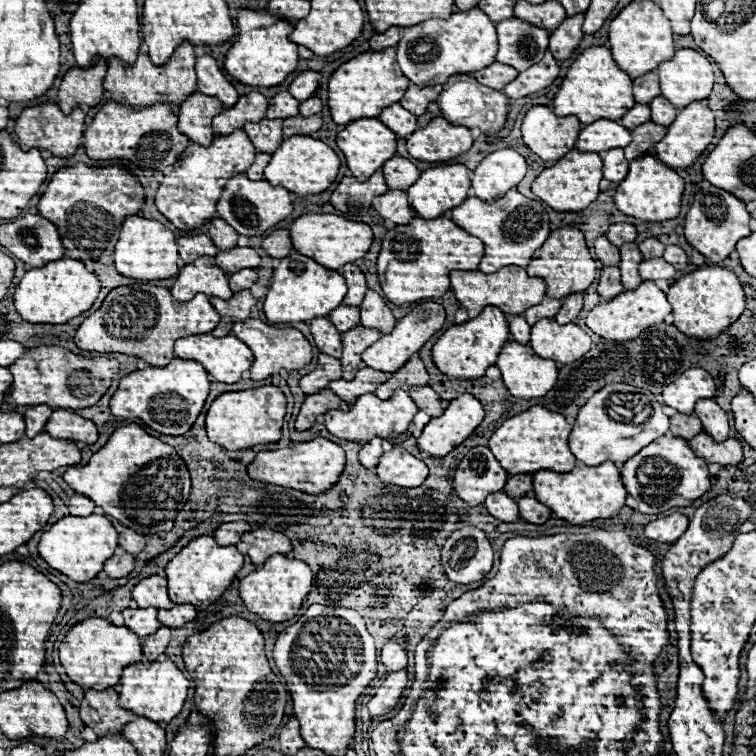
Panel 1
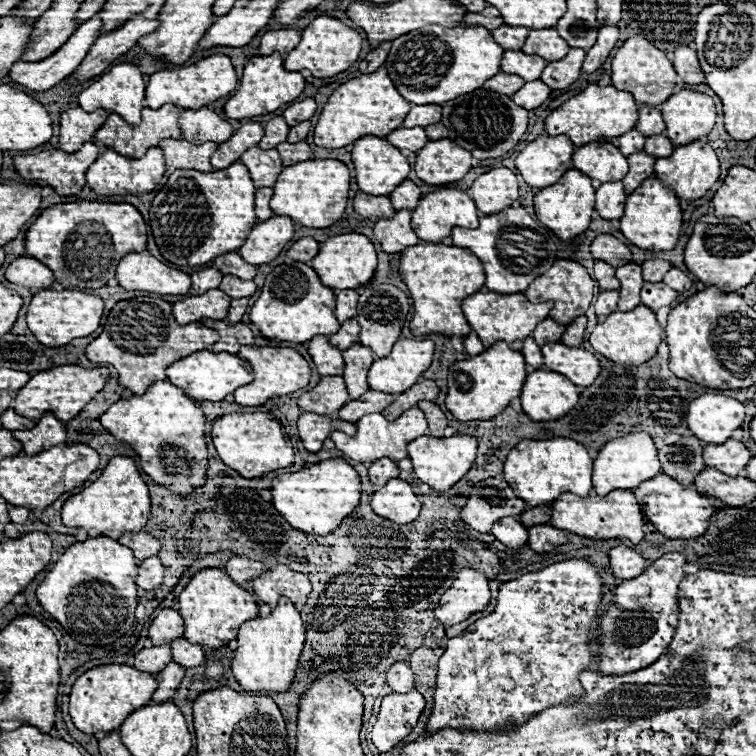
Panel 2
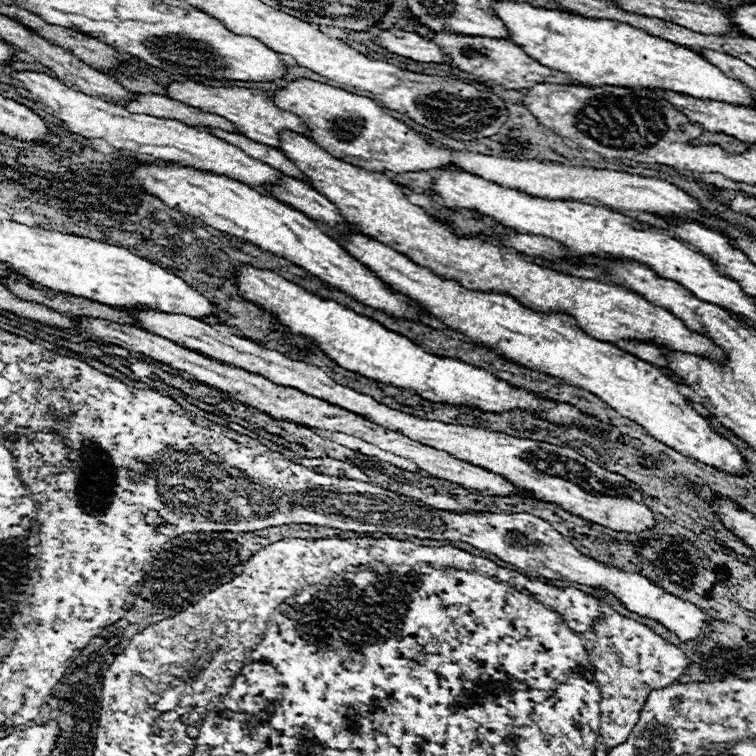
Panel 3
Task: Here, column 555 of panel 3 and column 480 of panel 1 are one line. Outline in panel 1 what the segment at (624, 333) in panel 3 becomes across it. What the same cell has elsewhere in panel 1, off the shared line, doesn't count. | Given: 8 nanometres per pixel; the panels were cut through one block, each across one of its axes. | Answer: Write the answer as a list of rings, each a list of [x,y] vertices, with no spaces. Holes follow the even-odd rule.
[[[506,266],[492,274],[484,274],[480,270],[454,270],[450,272],[450,284],[454,296],[468,310],[470,318],[478,316],[486,306],[498,306],[508,316],[520,316],[530,306],[540,304],[542,296],[546,294],[544,280],[528,276],[526,270],[518,266]]]

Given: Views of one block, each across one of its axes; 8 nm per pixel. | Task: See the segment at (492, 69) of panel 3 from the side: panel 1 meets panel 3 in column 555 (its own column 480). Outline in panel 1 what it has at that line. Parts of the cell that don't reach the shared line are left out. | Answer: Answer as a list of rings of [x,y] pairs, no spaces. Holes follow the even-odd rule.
[[[490,64],[488,68],[482,68],[478,72],[474,72],[474,78],[480,82],[480,84],[486,84],[494,90],[502,90],[510,80],[514,80],[514,76],[518,76],[518,70],[512,68],[512,66],[506,66],[506,64]]]

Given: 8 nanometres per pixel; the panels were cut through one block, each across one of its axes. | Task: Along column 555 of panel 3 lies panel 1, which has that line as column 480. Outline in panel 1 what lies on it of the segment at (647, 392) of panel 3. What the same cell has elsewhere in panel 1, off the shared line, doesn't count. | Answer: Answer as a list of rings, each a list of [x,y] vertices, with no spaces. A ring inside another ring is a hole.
[[[486,306],[476,318],[450,326],[432,346],[432,360],[440,368],[440,372],[446,372],[450,378],[480,378],[484,376],[486,368],[492,366],[500,354],[500,348],[510,340],[508,334],[508,320],[506,314],[500,312],[496,306]]]

